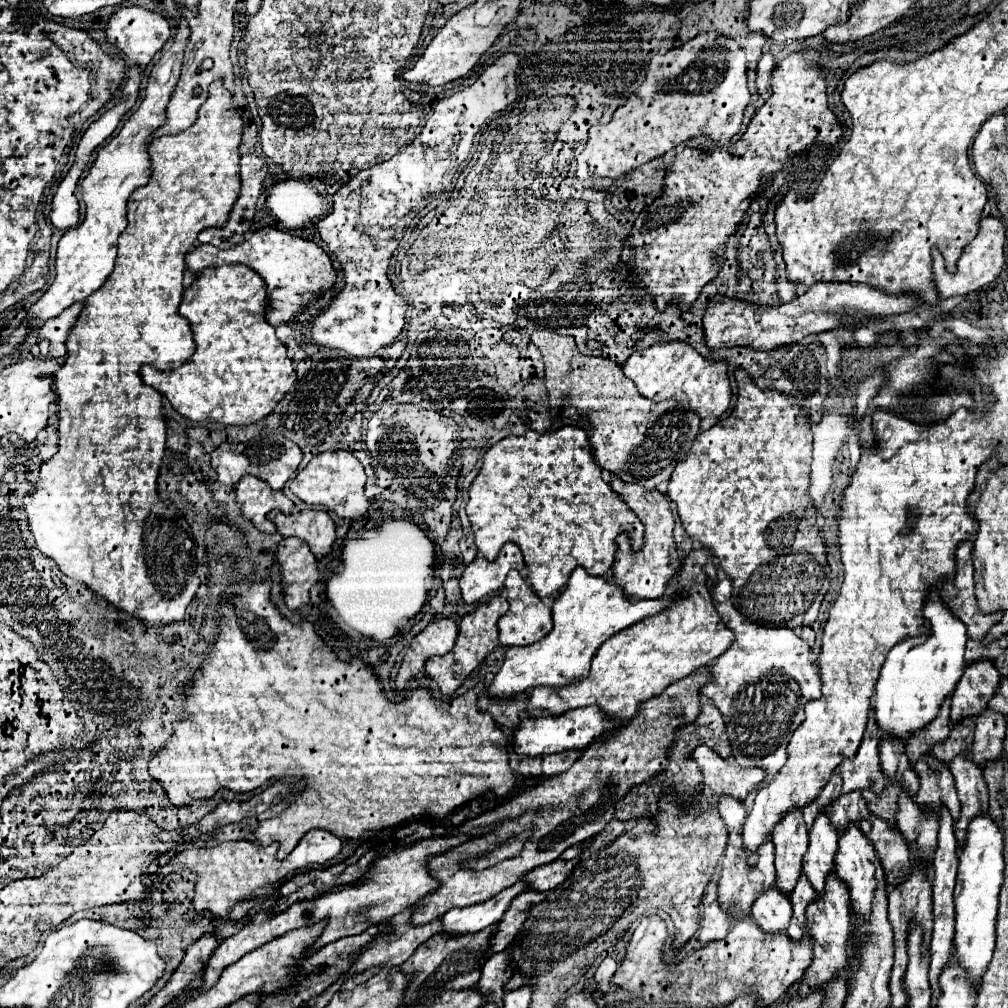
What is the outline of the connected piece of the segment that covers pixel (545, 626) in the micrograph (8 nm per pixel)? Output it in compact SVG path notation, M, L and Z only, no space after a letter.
M518 570L508 572L508 578L506 578L506 596L508 596L510 612L504 614L498 620L498 630L500 630L500 642L502 642L502 646L528 646L532 642L542 640L552 630L550 608L542 604L542 600L534 594L534 590L528 586L528 582L522 578L522 574Z

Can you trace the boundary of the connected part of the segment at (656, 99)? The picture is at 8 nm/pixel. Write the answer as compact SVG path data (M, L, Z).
M702 32L696 38L688 40L686 44L668 50L666 54L652 56L648 64L648 74L642 86L632 94L624 106L620 106L608 124L592 126L588 132L588 142L582 154L578 156L578 170L576 176L580 180L588 178L616 178L626 174L652 158L666 154L668 150L676 148L678 144L686 142L688 138L708 136L716 142L730 140L742 124L742 116L746 106L750 104L750 90L748 90L748 68L746 68L746 52L738 44L736 38L728 38L722 32Z

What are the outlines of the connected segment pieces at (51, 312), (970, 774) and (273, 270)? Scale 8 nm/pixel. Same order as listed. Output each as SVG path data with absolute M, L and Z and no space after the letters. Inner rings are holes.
M182 22L172 46L162 54L162 58L152 66L148 86L138 110L130 114L122 130L98 152L90 172L82 180L82 198L86 202L86 218L82 224L66 230L58 242L56 250L56 280L42 294L42 298L30 306L24 322L30 330L44 326L50 318L56 318L72 306L74 302L84 302L92 292L96 292L104 280L110 276L116 258L116 238L126 228L126 202L128 196L148 182L150 158L148 158L148 136L164 122L164 108L170 100L172 88L180 78L180 66L184 56L184 44L188 40L188 26Z
M958 754L948 766L952 768L962 804L962 814L956 822L956 838L964 840L964 828L968 828L968 820L972 820L976 812L988 810L988 786L984 780L984 770L964 754Z
M278 228L254 230L244 242L228 250L212 244L198 244L186 254L186 264L196 276L206 268L218 268L224 264L244 264L252 268L266 284L266 320L272 326L294 320L296 312L310 304L320 292L332 288L336 280L330 256L320 246Z

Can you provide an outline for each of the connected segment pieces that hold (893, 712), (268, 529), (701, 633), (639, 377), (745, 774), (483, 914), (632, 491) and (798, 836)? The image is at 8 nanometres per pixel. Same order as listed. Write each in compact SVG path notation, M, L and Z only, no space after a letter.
M932 588L928 592L928 600L922 610L930 622L930 632L898 642L888 652L886 662L880 670L880 678L876 682L874 710L876 722L882 728L884 736L908 738L908 734L932 722L942 700L954 692L964 672L964 648L968 640L964 622L958 620L954 612L950 612L938 588Z
M244 476L238 482L236 502L244 518L248 518L256 526L256 530L266 534L276 532L276 526L266 518L270 510L276 508L284 514L292 514L294 510L294 502L290 498L286 498L282 492L274 492L272 488L268 488L268 484L264 484L256 476Z
M706 548L692 552L688 560L682 562L680 582L676 586L682 592L682 598L668 608L668 612L644 618L640 624L612 636L608 644L602 644L592 660L586 680L562 688L536 686L526 700L528 710L542 708L552 716L560 716L568 710L596 704L614 720L630 720L636 716L638 706L644 700L658 696L672 682L682 680L696 670L704 670L728 648L728 644L732 644L732 632L728 632L726 624L718 616L706 586L706 578L716 580L716 572L716 560Z
M682 340L652 344L640 352L634 352L622 368L624 374L634 380L640 394L650 400L666 400L666 398L680 400L700 418L722 416L728 410L732 398L728 380L728 362L708 360Z
M698 746L692 754L692 760L700 766L700 772L704 776L704 786L708 788L708 792L712 792L712 796L716 796L716 800L720 794L730 794L734 798L744 800L750 790L754 790L762 784L762 774L764 774L762 768L742 768L738 764L726 762L716 752L712 752L708 746Z
M518 880L518 884L512 884L512 888L506 888L504 892L498 892L484 904L474 904L468 908L450 908L442 918L442 934L446 936L464 936L478 930L484 930L506 912L512 896L518 896L526 888L524 880Z
M626 483L624 488L624 504L636 512L640 522L644 524L644 546L640 550L632 550L628 544L628 536L618 536L618 552L614 562L614 578L624 588L626 596L632 596L632 600L648 600L648 598L660 598L666 592L666 586L670 584L672 576L680 570L680 558L678 550L672 538L674 530L674 514L670 512L668 496L658 490L646 490L637 484Z
M792 808L780 818L772 830L772 842L776 848L776 886L790 894L802 874L800 864L808 848L808 828L800 808Z

